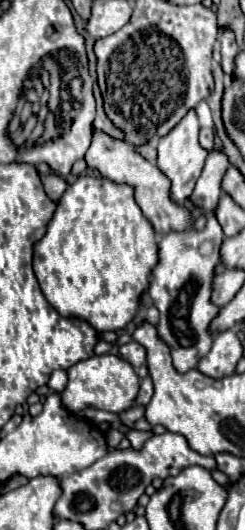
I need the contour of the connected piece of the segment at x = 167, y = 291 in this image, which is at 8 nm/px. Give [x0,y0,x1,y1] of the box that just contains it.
[149,212,223,372]

